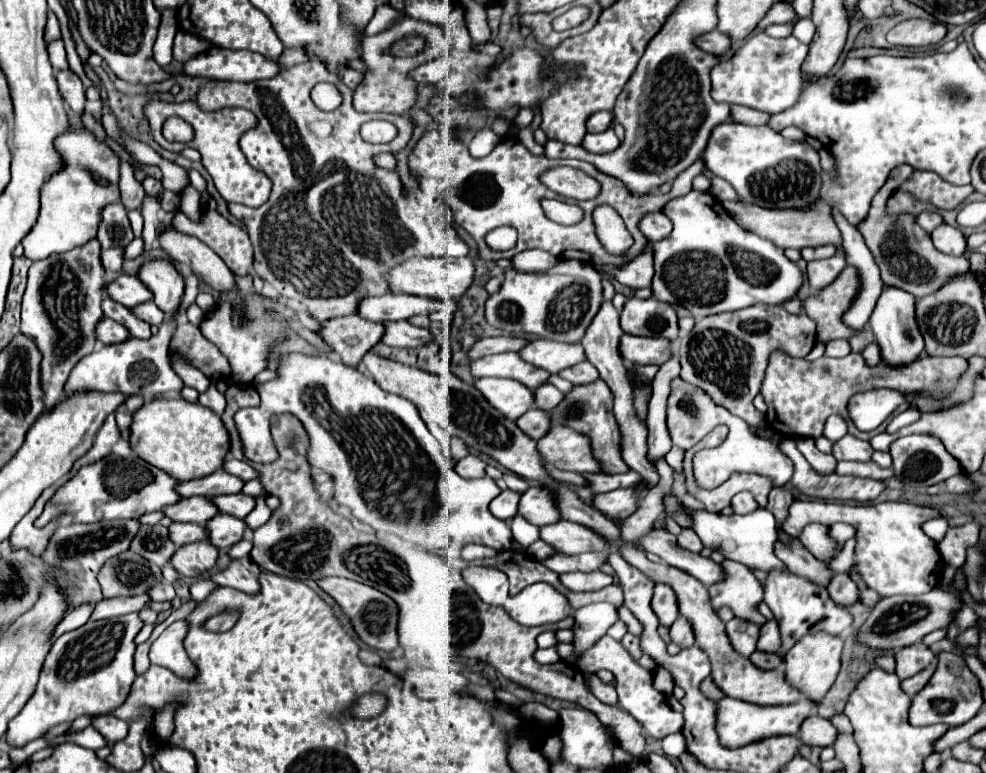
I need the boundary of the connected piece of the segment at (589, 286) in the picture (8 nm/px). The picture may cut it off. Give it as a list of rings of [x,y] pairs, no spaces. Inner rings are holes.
[[[580,264],[580,268],[580,276],[516,272],[516,268],[508,268],[500,290],[486,302],[486,320],[508,334],[534,334],[558,342],[578,342],[602,304],[600,274],[588,264]]]

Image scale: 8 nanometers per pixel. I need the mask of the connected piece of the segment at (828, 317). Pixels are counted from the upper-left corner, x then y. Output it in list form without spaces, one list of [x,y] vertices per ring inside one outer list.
[[[846,266],[836,278],[836,284],[830,284],[824,292],[804,300],[804,312],[816,322],[820,342],[830,342],[834,338],[850,340],[858,334],[858,330],[852,330],[842,322],[842,314],[854,302],[859,288],[857,270]]]

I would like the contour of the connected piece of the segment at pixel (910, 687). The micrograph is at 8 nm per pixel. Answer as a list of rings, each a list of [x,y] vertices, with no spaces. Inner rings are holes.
[[[934,664],[928,666],[928,668],[924,668],[924,672],[918,672],[916,676],[902,680],[902,682],[900,682],[900,688],[902,688],[908,696],[914,696],[914,694],[918,694],[918,692],[924,688],[924,684],[930,680],[932,672],[934,672]]]

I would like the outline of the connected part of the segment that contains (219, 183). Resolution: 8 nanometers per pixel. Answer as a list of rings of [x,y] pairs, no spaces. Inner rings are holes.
[[[150,102],[150,106],[144,108],[144,114],[146,114],[146,118],[152,126],[154,140],[162,148],[166,148],[170,152],[180,152],[186,146],[190,146],[190,148],[196,148],[202,154],[202,164],[208,170],[208,174],[212,176],[216,190],[220,192],[220,196],[226,202],[238,202],[238,204],[244,204],[244,206],[250,206],[250,208],[258,208],[268,200],[270,190],[272,190],[270,178],[264,172],[260,172],[260,170],[256,170],[248,164],[248,160],[246,160],[246,156],[244,156],[244,152],[240,150],[240,144],[238,144],[240,136],[244,132],[242,126],[256,126],[256,116],[252,112],[248,112],[244,108],[224,108],[220,112],[206,114],[198,108],[196,102],[182,102],[182,104]],[[170,116],[178,116],[194,128],[194,138],[190,142],[168,142],[162,136],[162,126]]]

